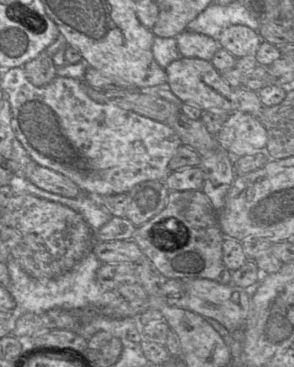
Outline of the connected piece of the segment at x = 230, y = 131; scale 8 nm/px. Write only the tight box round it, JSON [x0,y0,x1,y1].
[215,111,268,158]

